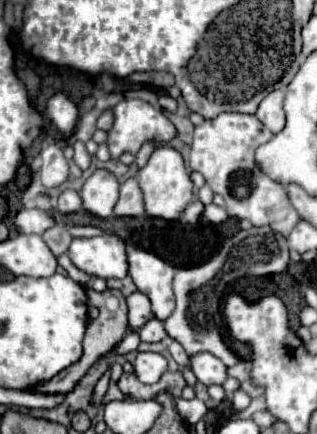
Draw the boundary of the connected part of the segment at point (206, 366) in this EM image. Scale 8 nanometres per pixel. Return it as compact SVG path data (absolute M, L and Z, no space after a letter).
M195 354L191 356L191 370L197 376L197 380L205 386L223 384L227 380L227 366L213 354Z

